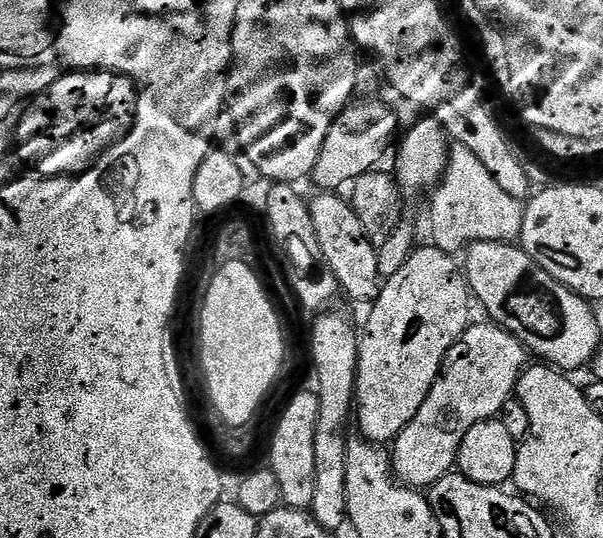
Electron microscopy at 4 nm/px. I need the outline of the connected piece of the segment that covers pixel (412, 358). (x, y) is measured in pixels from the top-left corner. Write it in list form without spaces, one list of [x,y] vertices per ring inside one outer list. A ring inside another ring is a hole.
[[[434,246],[416,247],[411,257],[397,270],[397,274],[386,277],[379,297],[370,305],[367,325],[359,336],[359,369],[355,379],[355,404],[357,420],[363,427],[366,439],[386,445],[394,441],[400,430],[421,410],[421,402],[429,394],[433,382],[443,369],[447,351],[461,338],[461,334],[472,323],[471,304],[473,296],[467,286],[467,277],[455,265],[456,257],[442,252]]]

